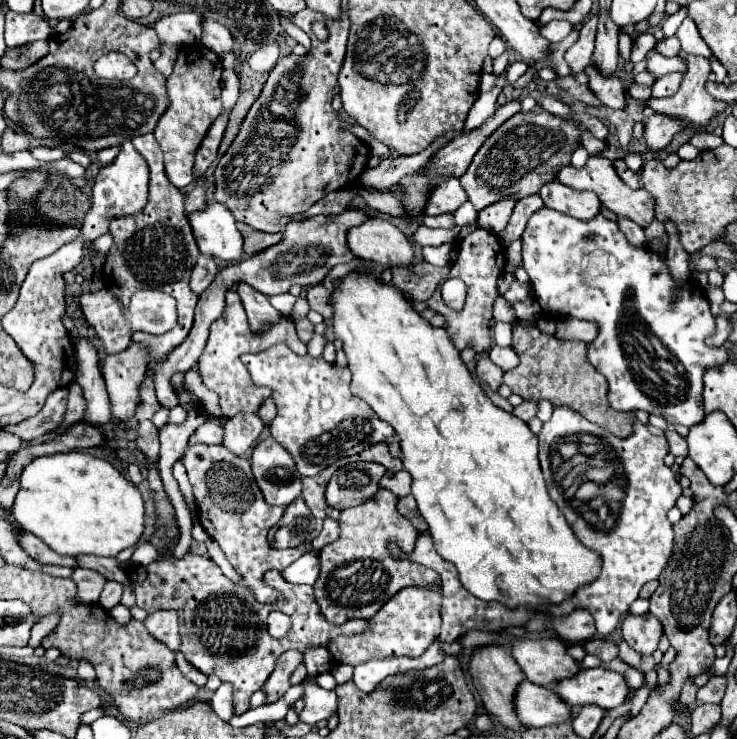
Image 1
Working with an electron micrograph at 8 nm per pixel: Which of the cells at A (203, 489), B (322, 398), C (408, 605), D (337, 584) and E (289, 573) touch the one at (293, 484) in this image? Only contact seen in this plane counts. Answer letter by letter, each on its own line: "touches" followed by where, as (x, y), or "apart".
A: touches (259, 487)
B: touches (288, 453)
C: apart
D: apart
E: apart

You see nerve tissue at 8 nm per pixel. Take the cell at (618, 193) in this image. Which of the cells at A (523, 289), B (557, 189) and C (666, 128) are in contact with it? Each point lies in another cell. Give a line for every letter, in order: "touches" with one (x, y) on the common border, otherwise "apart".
A: apart
B: touches (581, 190)
C: apart

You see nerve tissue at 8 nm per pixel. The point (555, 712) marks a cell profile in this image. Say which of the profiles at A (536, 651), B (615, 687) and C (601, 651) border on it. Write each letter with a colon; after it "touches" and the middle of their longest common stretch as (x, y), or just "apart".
A: touches (539, 684)
B: touches (563, 699)
C: apart

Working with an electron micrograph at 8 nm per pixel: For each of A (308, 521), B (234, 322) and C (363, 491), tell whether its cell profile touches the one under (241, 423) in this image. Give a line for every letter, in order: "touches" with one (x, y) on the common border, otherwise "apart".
A: apart
B: touches (241, 412)
C: apart

